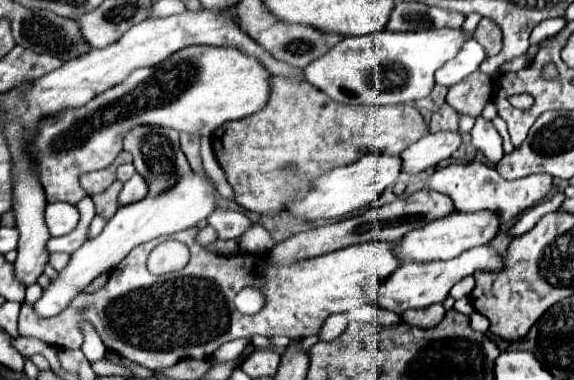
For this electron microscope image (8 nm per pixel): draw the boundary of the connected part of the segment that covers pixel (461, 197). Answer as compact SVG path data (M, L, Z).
M474 160L474 162L454 162L440 170L434 170L426 180L426 188L448 194L454 200L456 210L460 210L460 212L500 210L504 224L508 224L510 220L514 220L518 216L518 212L540 202L548 194L548 190L552 188L552 176L550 174L532 174L532 176L508 182L502 176L498 176L498 172L494 168L486 166L484 162Z

